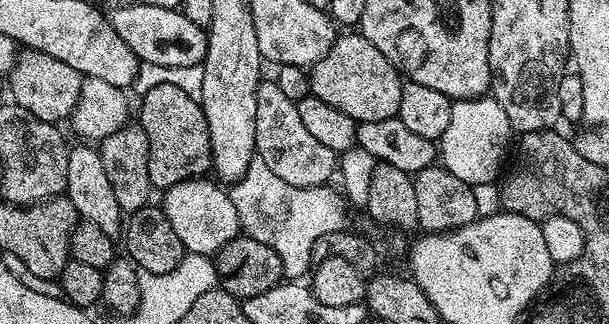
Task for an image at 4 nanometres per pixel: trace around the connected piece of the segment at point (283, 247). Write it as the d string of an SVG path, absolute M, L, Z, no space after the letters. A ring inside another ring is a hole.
M257 158L229 189L241 231L256 238L256 242L264 242L264 246L272 246L272 250L280 254L282 275L286 278L302 278L311 271L312 246L316 246L316 238L320 238L320 234L340 232L347 227L342 217L343 197L335 192L330 186L292 186L284 182L284 178L272 174L266 163Z

